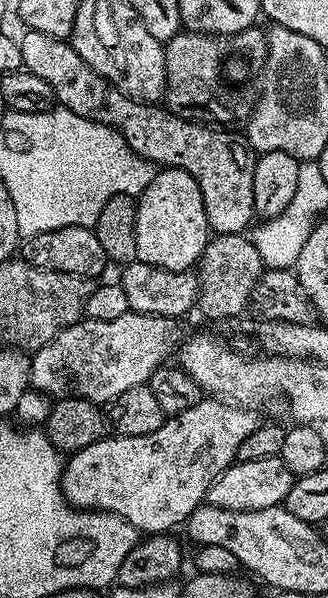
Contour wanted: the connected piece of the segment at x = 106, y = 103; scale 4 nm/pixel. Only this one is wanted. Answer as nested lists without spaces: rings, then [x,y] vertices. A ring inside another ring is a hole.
[[[25,30],[22,33],[20,33],[19,39],[23,50],[24,71],[35,74],[35,78],[43,78],[43,82],[47,82],[47,86],[51,86],[54,101],[60,107],[85,116],[88,120],[98,120],[99,123],[107,124],[116,130],[124,147],[132,155],[141,156],[144,160],[151,161],[154,166],[178,168],[191,174],[191,178],[195,178],[195,182],[203,194],[207,222],[216,235],[241,234],[254,223],[255,166],[251,159],[249,141],[244,135],[236,136],[233,133],[236,131],[233,130],[218,130],[216,127],[195,120],[185,120],[164,106],[143,104],[139,100],[133,100],[127,94],[119,91],[110,80],[103,78],[95,70],[91,70],[91,66],[87,66],[87,62],[83,62],[83,58],[79,58],[72,43],[56,40],[47,34],[39,34],[38,32]]]

